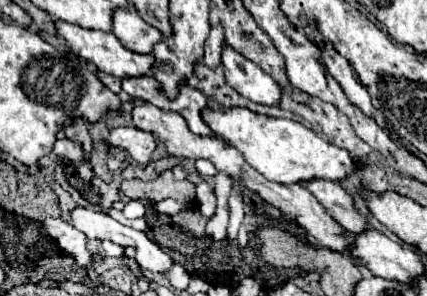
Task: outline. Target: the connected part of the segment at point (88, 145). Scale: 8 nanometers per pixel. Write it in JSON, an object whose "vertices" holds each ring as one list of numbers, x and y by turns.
{"vertices":[[80,117,70,119,70,121,64,125,64,135,70,137,72,141,78,141,78,143,84,147,86,159,90,157,90,151,92,151,92,139,90,139,90,135,88,135,86,123,84,123]]}

